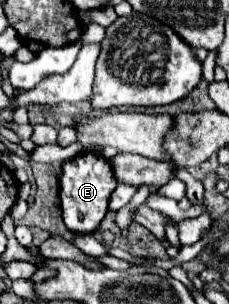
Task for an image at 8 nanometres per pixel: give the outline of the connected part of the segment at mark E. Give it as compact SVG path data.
M81 151L71 161L63 163L59 179L59 197L65 225L79 235L93 233L107 213L109 197L115 191L115 187L117 179L113 175L113 165L97 151Z

